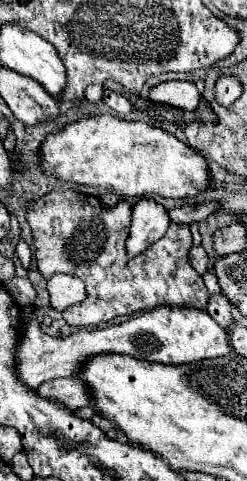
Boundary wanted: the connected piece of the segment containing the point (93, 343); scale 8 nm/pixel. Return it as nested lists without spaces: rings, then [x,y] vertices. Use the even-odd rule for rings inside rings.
[[[157,306],[141,316],[135,316],[123,324],[115,324],[101,330],[77,330],[67,338],[53,338],[39,326],[37,308],[25,330],[25,338],[17,350],[17,374],[29,388],[39,388],[53,378],[75,376],[83,366],[99,354],[125,354],[137,360],[161,362],[161,364],[191,364],[205,358],[217,358],[229,354],[231,346],[225,330],[205,312],[187,306]]]

